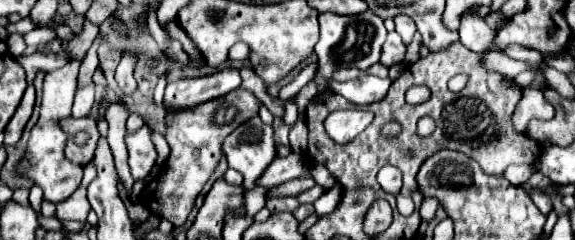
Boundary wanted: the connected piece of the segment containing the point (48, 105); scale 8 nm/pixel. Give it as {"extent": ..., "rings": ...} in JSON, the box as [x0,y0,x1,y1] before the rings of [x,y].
{"extent":[16,60,83,204],"rings":[[[70,60],[66,66],[48,72],[44,78],[44,96],[40,106],[40,118],[36,126],[30,130],[30,140],[26,144],[26,154],[16,166],[16,176],[28,180],[44,190],[44,198],[52,204],[58,204],[73,194],[83,178],[83,167],[72,164],[64,155],[67,134],[60,128],[60,120],[70,116],[74,92],[76,92],[76,76],[80,62]]]}

